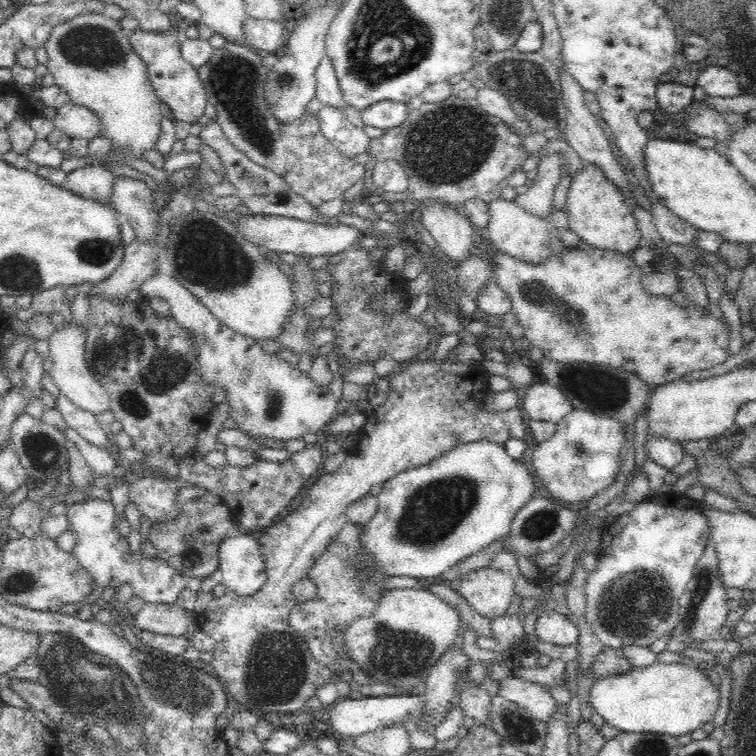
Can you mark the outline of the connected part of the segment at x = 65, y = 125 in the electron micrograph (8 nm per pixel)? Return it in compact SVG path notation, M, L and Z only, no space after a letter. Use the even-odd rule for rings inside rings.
M68 102L53 112L53 123L66 136L90 141L101 136L100 119L87 108Z

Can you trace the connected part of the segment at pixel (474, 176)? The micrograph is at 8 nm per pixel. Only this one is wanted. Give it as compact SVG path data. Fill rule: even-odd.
M455 95L438 103L425 102L420 108L411 109L408 118L400 126L379 133L375 139L370 140L366 150L369 159L365 164L363 192L368 195L380 193L381 200L391 203L409 200L416 205L426 200L439 200L457 209L464 202L478 198L488 204L501 198L501 190L508 186L512 174L523 168L529 153L523 148L522 141L511 126L484 111L476 99L462 99ZM388 159L398 162L406 172L408 188L402 193L384 193L373 186L372 174L376 162Z

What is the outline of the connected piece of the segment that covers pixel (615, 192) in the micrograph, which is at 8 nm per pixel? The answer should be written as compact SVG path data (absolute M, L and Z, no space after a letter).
M585 164L571 178L564 208L569 228L578 234L585 248L592 246L602 250L630 253L639 246L640 231L636 227L632 203L620 193L616 185L612 185L612 181L606 179L598 166Z

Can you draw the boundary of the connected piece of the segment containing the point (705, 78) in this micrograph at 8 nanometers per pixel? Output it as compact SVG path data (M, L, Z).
M716 66L704 68L697 78L696 86L701 86L707 96L714 98L734 98L734 96L742 95L736 74Z

